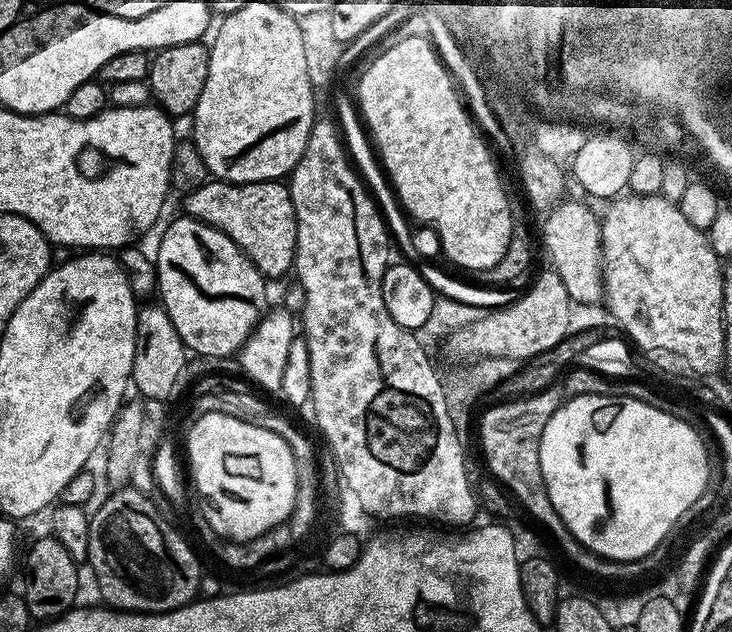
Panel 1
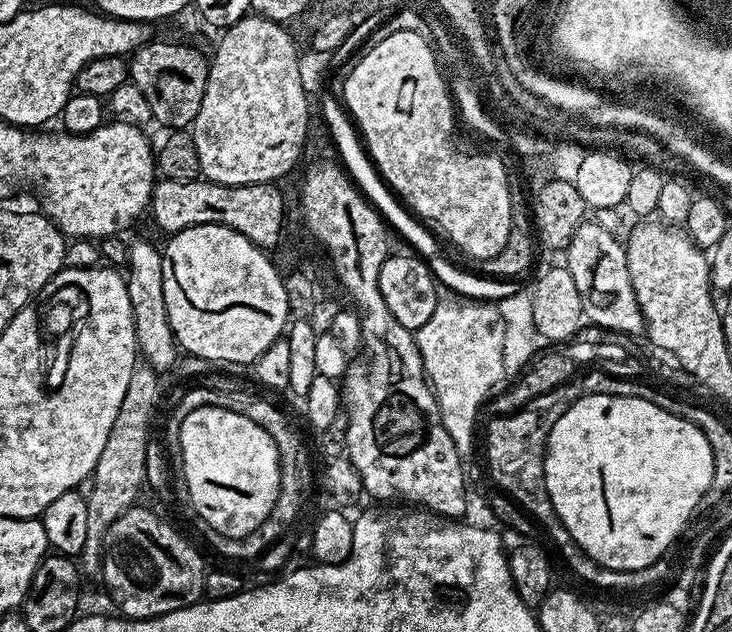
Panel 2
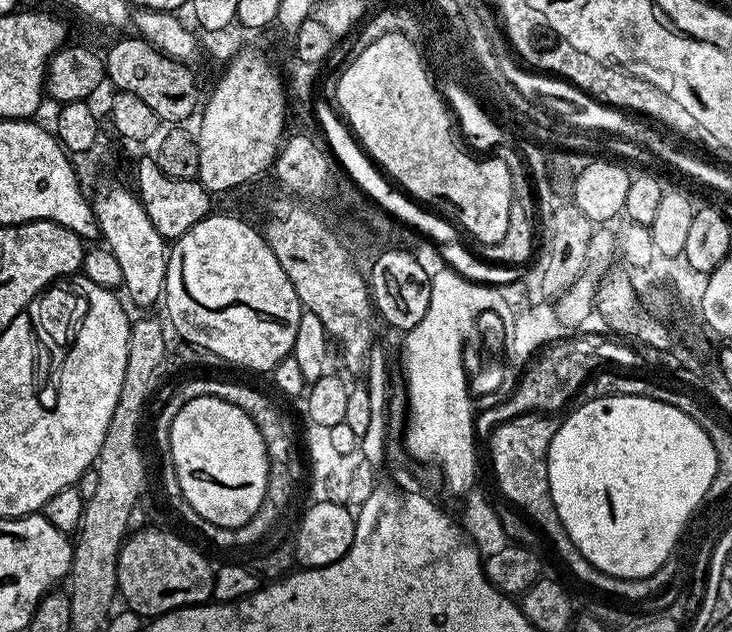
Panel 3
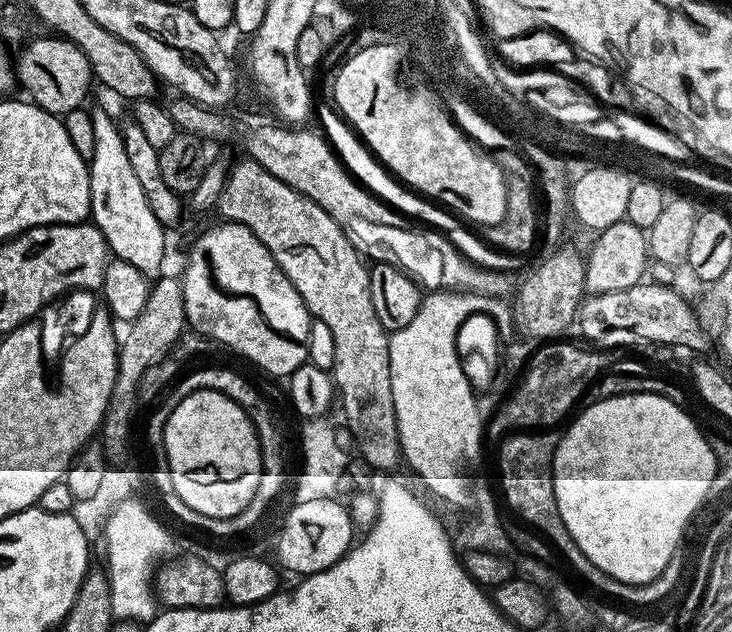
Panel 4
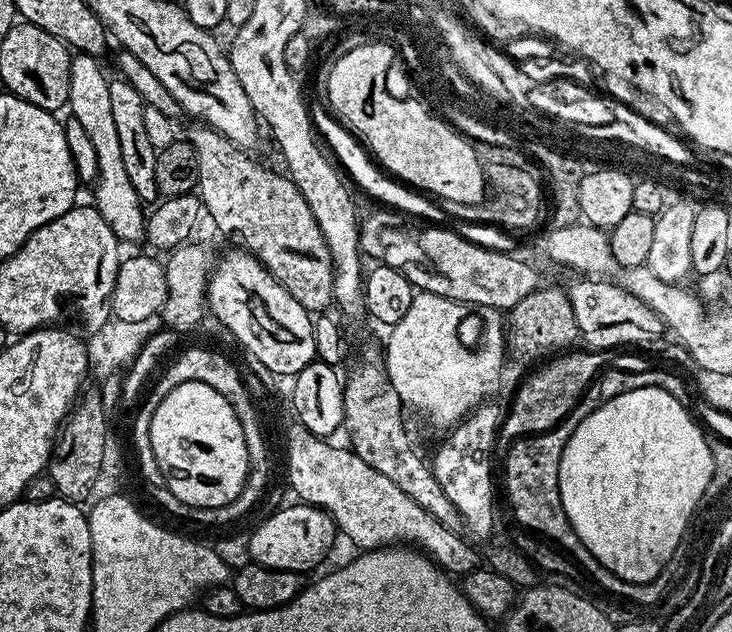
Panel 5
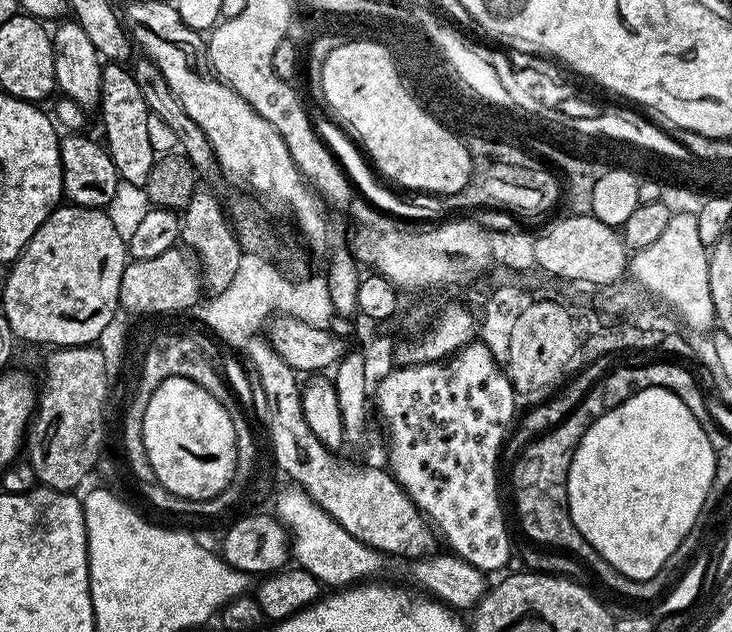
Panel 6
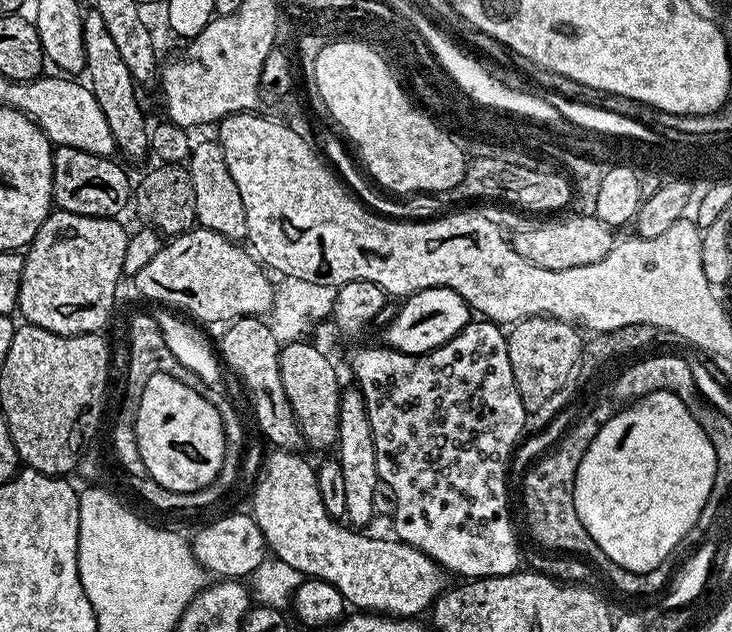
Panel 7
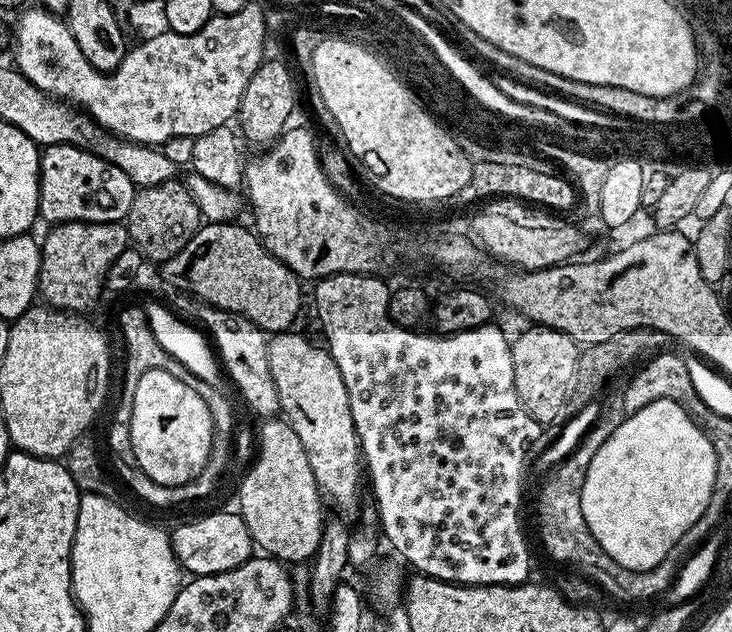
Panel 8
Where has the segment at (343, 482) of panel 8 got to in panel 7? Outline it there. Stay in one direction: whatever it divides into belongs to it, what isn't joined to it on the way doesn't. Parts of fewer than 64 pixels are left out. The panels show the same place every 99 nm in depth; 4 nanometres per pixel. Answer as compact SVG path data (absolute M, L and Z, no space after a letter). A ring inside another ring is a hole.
M303 339L283 345L280 349L280 373L286 398L294 410L296 424L305 445L312 448L331 449L339 434L338 402L342 383L336 377L336 368L328 361L328 356L312 344L304 344Z

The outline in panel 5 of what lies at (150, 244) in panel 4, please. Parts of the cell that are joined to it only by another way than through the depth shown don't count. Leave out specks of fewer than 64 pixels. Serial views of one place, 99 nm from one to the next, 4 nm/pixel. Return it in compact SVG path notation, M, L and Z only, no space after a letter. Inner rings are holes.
M73 55L70 66L70 94L66 108L67 111L72 111L69 112L71 119L85 128L86 135L94 145L94 155L98 158L98 174L94 181L94 207L100 211L110 230L114 230L117 240L143 241L146 208L134 186L130 186L130 178L126 175L126 161L122 158L122 146L118 142L118 125L114 122L114 105L110 102L110 76L104 73L100 63L94 56Z

